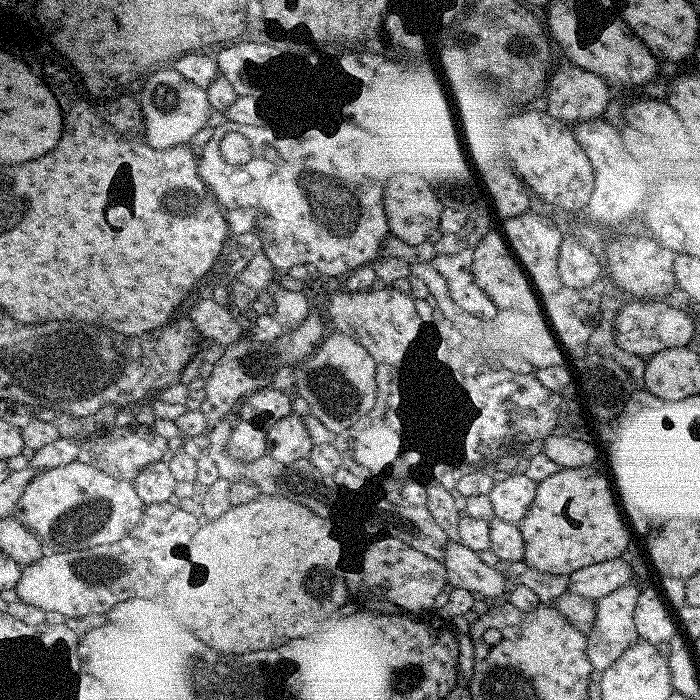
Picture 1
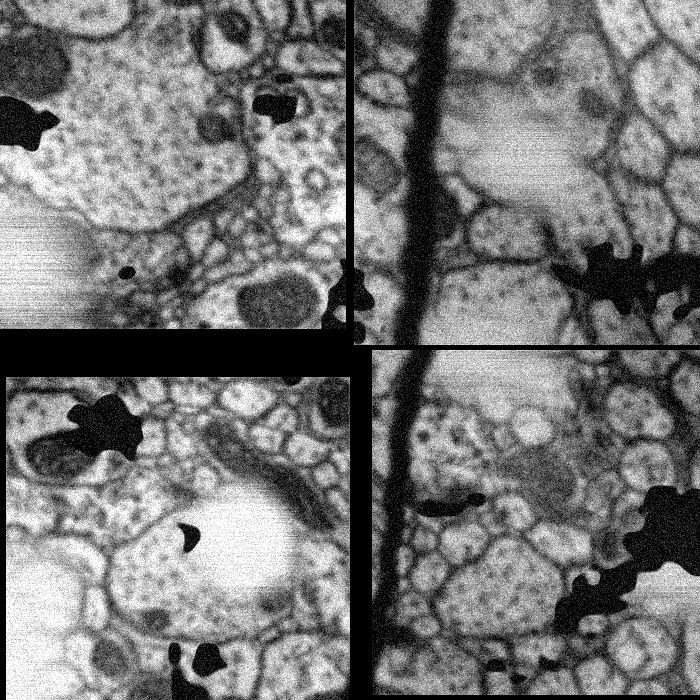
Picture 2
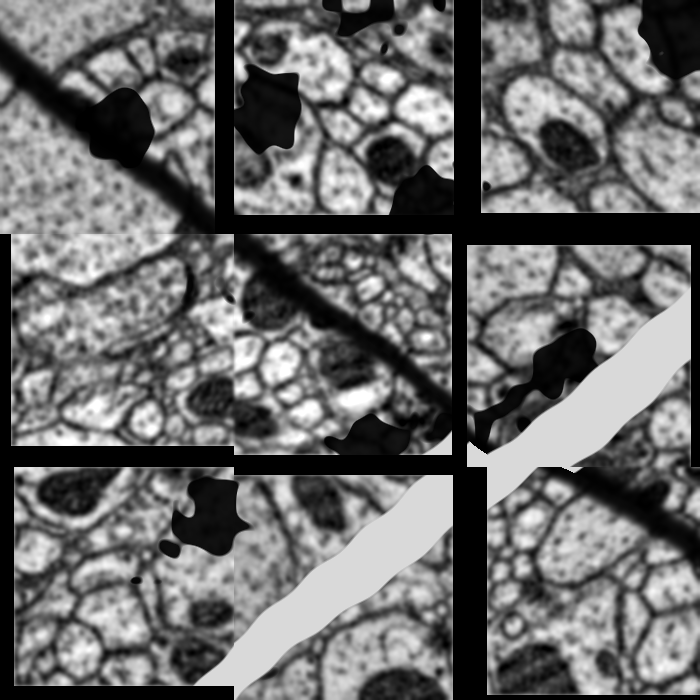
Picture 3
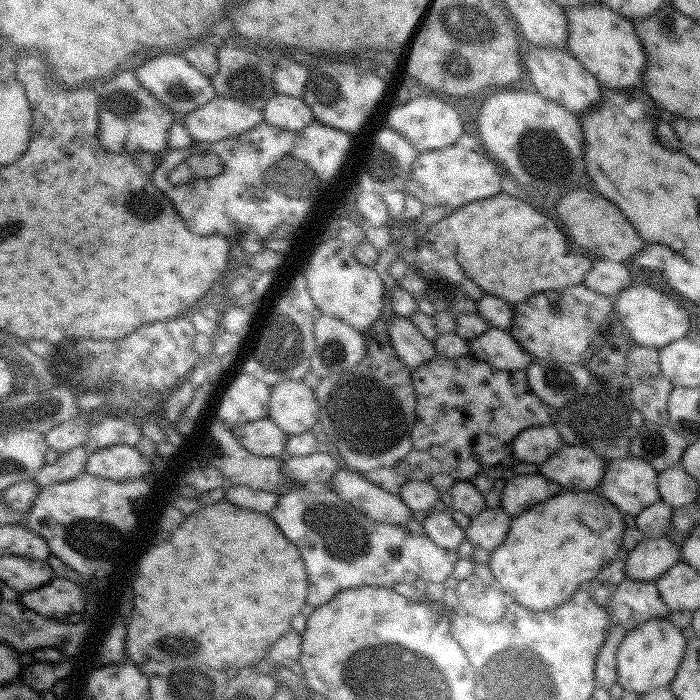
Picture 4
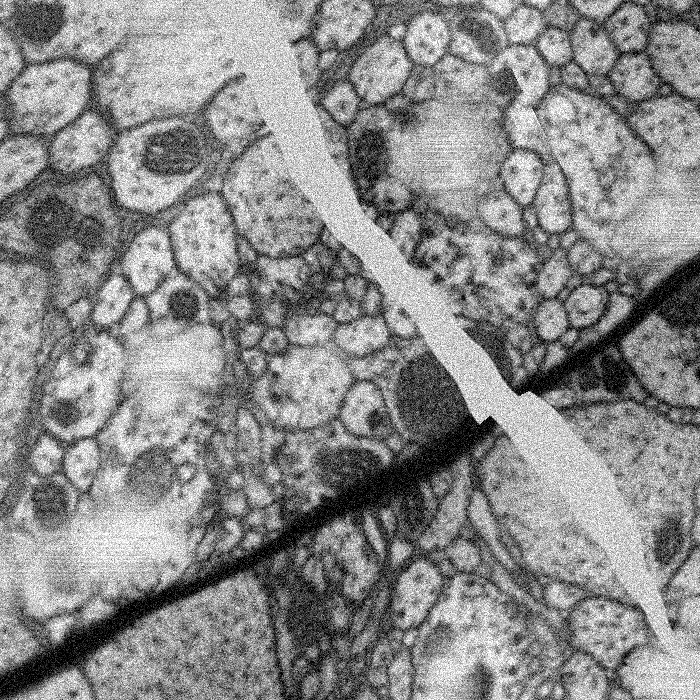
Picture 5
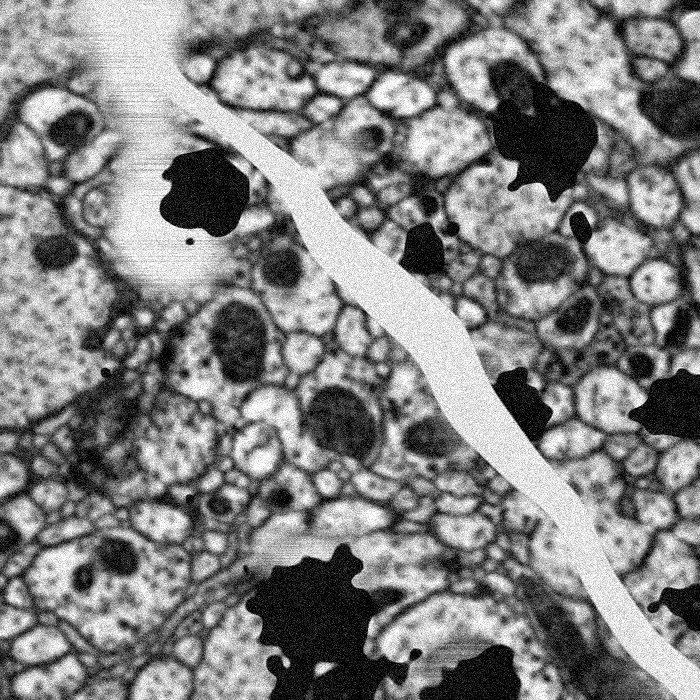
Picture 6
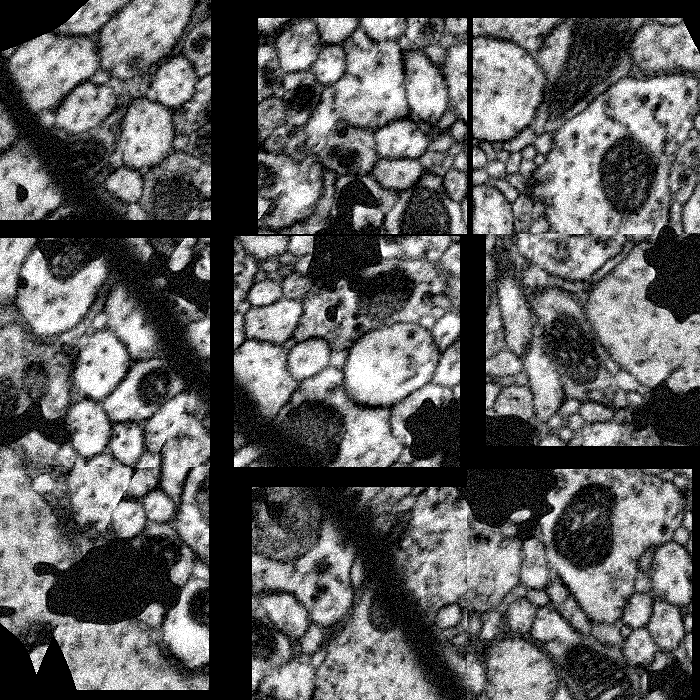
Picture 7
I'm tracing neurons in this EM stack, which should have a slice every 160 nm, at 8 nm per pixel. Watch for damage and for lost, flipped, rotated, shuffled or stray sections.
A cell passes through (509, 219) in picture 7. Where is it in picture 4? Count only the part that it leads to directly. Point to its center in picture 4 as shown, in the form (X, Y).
(440, 528)

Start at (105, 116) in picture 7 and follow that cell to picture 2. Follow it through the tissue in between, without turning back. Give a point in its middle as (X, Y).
(689, 385)

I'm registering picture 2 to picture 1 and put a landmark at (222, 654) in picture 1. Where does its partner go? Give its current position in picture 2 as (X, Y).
(159, 628)

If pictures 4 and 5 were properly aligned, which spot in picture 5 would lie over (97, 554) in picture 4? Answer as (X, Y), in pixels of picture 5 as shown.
(495, 682)

